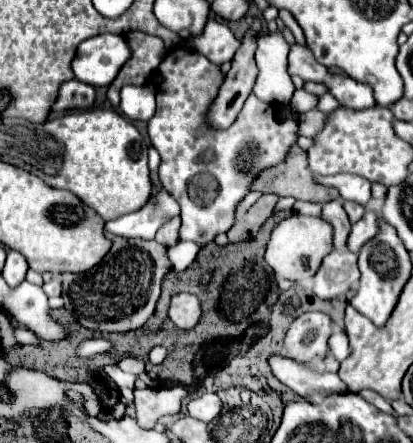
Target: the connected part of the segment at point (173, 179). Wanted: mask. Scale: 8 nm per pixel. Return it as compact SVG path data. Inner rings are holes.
M174 50L164 56L158 70L164 82L156 94L158 110L148 122L150 142L162 158L158 176L162 186L182 208L180 240L196 240L204 246L212 242L218 232L230 230L236 204L248 194L248 186L256 174L284 160L288 148L296 142L298 124L294 120L278 120L274 106L260 102L256 96L248 96L234 126L220 132L210 130L204 124L204 114L222 84L220 68L198 52L184 54ZM198 176L200 184L210 184L210 196L206 186L194 184Z

